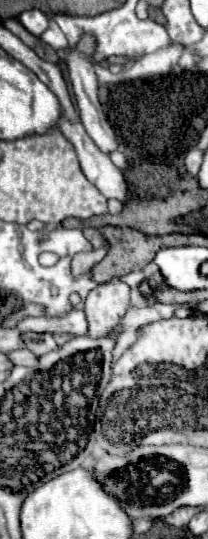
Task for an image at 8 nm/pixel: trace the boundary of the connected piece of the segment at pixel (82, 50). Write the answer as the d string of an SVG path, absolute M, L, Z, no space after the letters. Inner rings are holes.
M84 34L84 38L80 38L80 42L72 48L68 48L68 52L60 52L60 58L66 62L68 66L68 76L70 76L70 84L76 96L76 104L78 104L78 112L80 112L80 120L88 132L88 136L96 142L96 146L108 154L112 150L116 150L116 134L112 130L112 126L108 124L102 106L98 102L98 76L94 70L94 54L96 54L96 38L92 38L92 34Z

